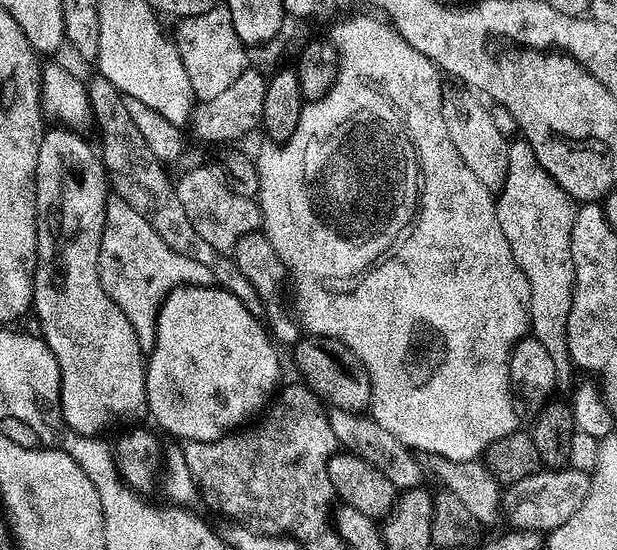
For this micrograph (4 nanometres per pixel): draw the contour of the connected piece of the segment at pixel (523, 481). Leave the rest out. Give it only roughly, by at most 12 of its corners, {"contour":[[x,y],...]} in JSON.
{"contour":[[541,469],[502,495],[515,528],[547,533],[570,521],[590,475]]}

